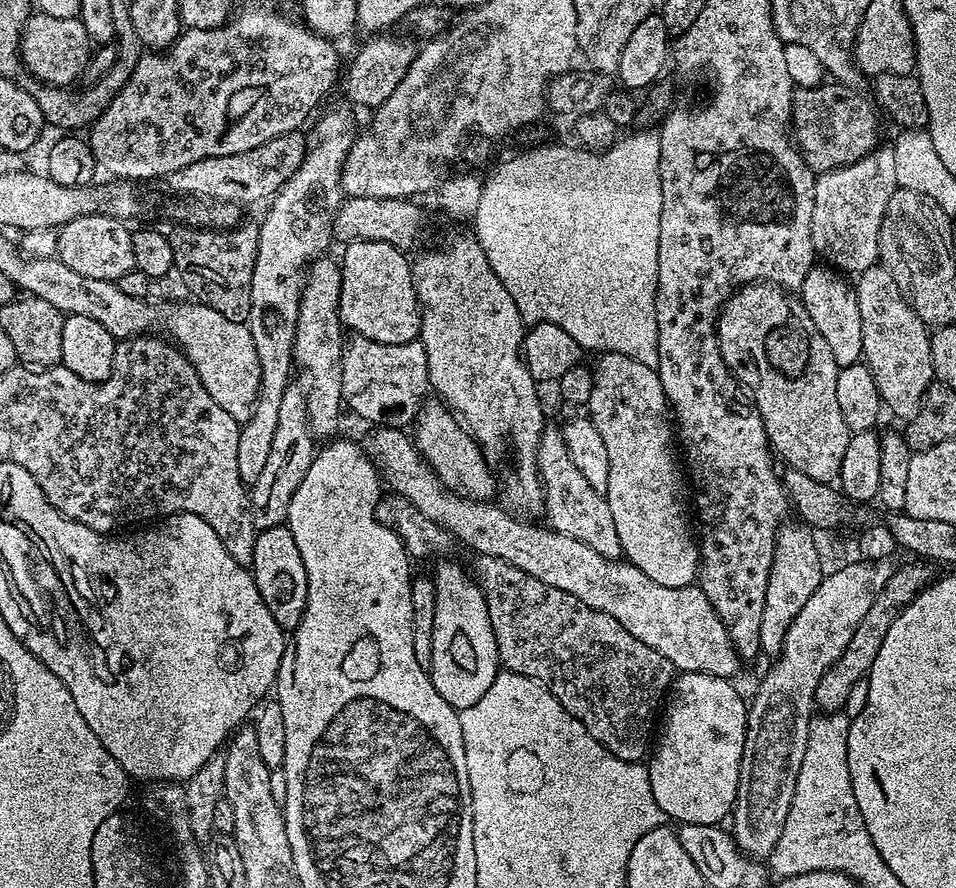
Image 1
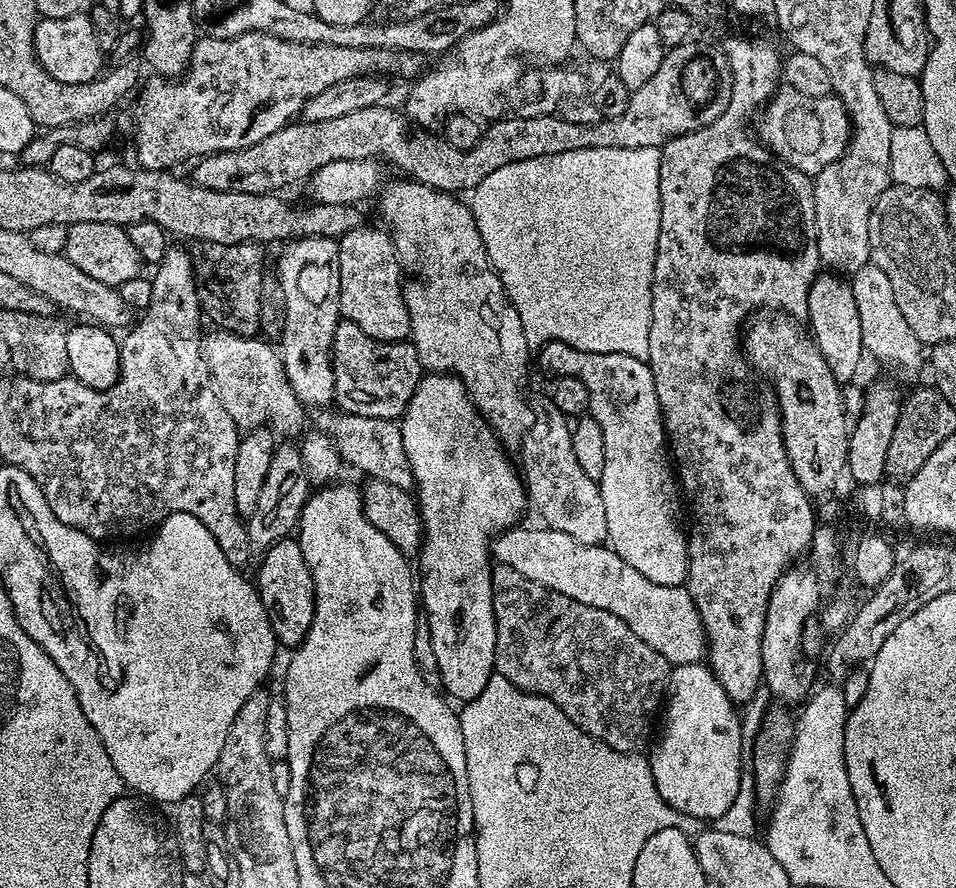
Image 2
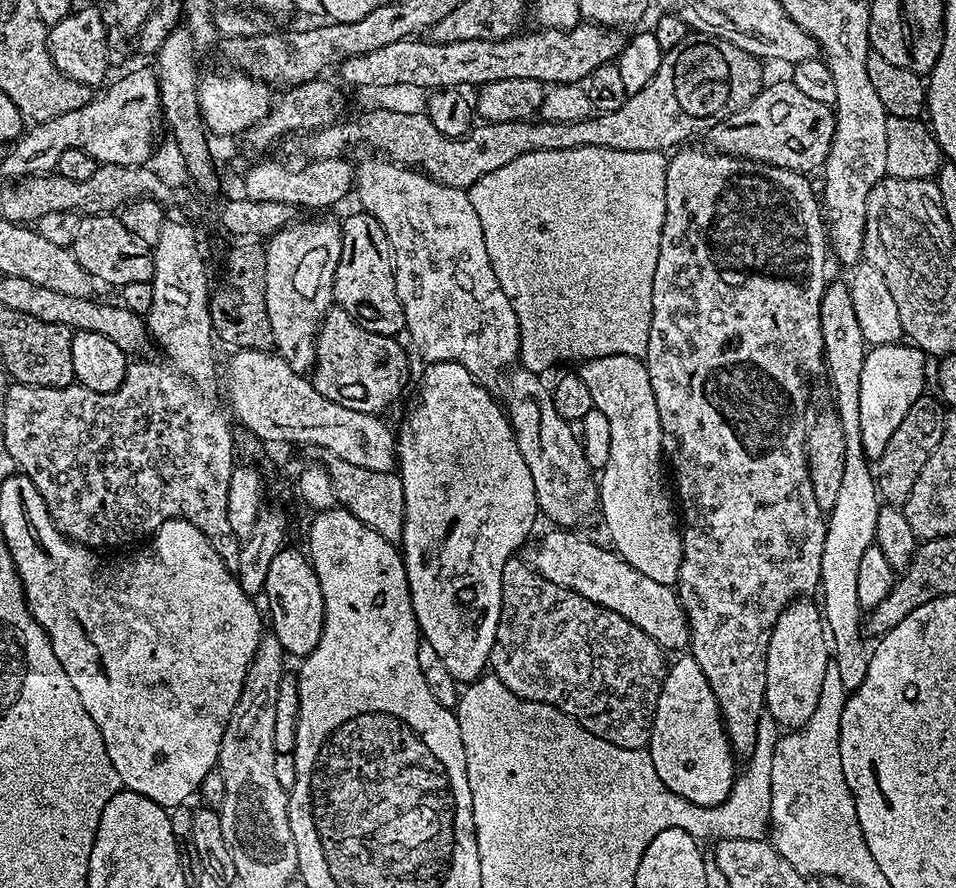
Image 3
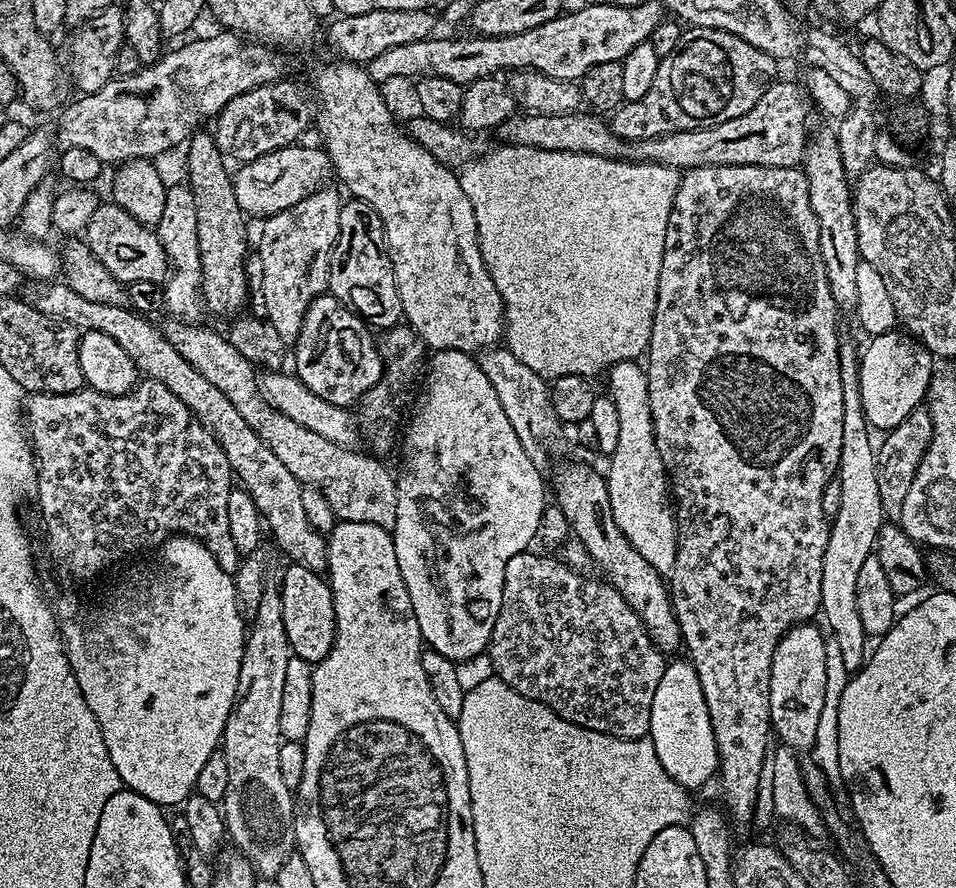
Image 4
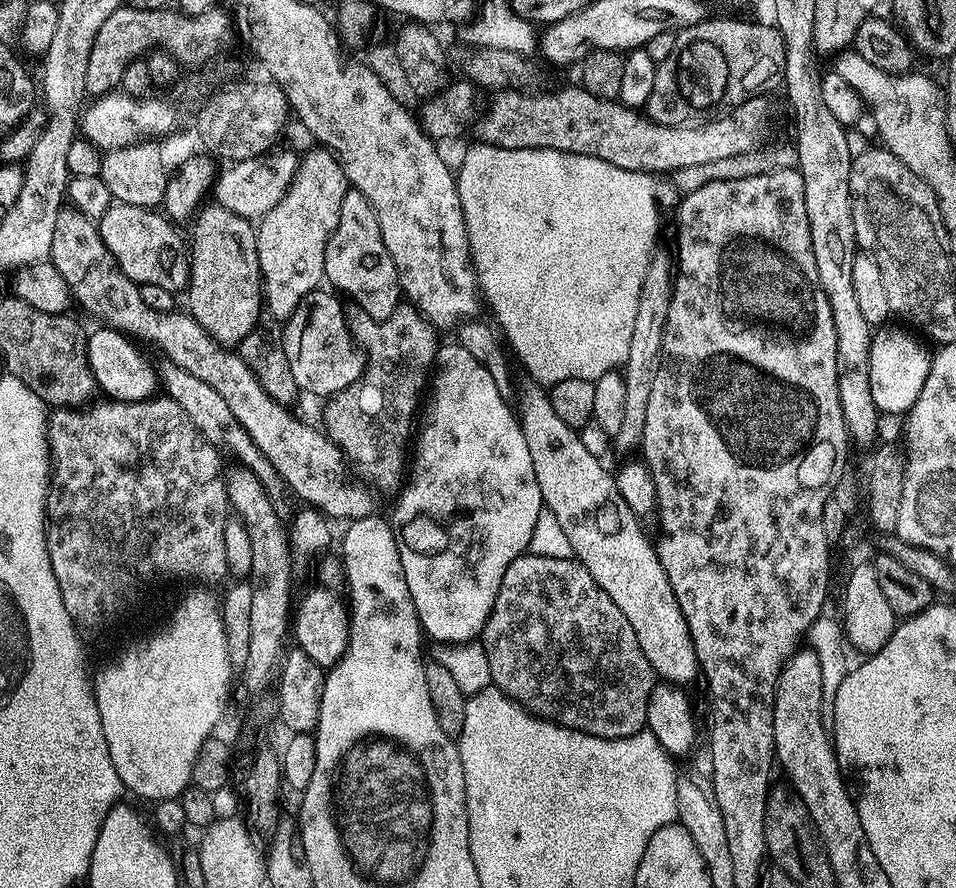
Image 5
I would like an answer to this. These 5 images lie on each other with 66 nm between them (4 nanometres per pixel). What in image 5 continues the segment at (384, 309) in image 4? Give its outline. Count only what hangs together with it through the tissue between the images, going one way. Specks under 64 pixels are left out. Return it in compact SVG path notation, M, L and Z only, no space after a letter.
M349 190L342 198L338 226L326 246L324 274L337 293L348 295L371 320L390 318L390 314L401 307L402 293L390 250L386 250L386 242L382 242L382 230L370 202L360 192Z

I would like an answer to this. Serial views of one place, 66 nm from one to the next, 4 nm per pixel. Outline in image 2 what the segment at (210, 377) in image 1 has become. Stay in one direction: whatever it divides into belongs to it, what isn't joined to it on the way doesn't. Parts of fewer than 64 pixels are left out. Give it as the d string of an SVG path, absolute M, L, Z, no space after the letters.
M223 330L212 331L216 332L209 336L207 333L202 340L204 361L208 363L218 398L222 406L226 406L226 414L234 418L236 427L251 430L267 426L273 433L280 435L281 432L284 435L281 437L299 437L305 431L306 405L296 397L295 390L290 386L279 351L273 345L271 348L268 345L271 343L264 338L239 336Z

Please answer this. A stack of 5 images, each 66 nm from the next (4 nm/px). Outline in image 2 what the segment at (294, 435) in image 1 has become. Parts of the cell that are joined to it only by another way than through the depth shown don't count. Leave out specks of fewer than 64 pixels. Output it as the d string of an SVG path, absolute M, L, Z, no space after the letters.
M292 442L280 443L273 447L270 470L266 473L266 482L262 482L258 502L254 505L254 514L246 517L248 545L256 554L263 554L267 548L274 546L274 542L287 540L297 531L300 512L310 495L310 481L300 457L299 447Z

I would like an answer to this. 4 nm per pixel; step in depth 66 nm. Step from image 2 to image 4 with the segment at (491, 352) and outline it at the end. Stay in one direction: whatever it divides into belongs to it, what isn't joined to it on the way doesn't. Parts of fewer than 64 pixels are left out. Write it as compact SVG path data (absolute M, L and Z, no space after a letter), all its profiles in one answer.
M341 59L340 64L328 64L325 68L320 68L316 72L316 96L314 92L314 100L318 107L314 112L314 128L320 131L322 141L322 147L327 152L330 162L332 163L332 171L335 179L340 179L346 187L349 188L351 195L358 200L364 200L373 210L378 214L378 218L382 218L382 226L384 227L384 243L388 249L388 257L392 263L392 269L394 270L394 278L396 279L396 285L398 286L398 298L402 302L402 310L404 311L403 319L406 321L407 327L412 328L420 335L420 340L423 342L425 349L428 350L462 350L463 352L471 352L473 354L479 353L481 350L491 348L501 343L504 334L504 303L502 298L498 294L498 286L494 286L494 278L490 278L490 274L486 270L484 265L484 259L482 258L482 250L480 249L480 243L478 242L478 226L476 225L476 219L474 218L474 206L470 206L470 198L466 198L466 190L462 190L460 185L460 177L451 168L447 168L442 162L438 162L438 158L434 158L434 154L430 154L426 150L422 150L422 146L418 146L418 142L414 142L407 134L407 131L398 123L397 117L393 115L393 111L387 108L386 102L383 100L383 94L380 93L380 85L375 80L370 78L370 74L359 63L353 63L351 60Z

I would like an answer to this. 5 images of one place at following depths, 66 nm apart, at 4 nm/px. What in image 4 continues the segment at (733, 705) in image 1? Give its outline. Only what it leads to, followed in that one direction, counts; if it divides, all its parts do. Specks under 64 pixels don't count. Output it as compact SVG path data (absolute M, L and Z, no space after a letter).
M681 658L665 663L662 682L658 682L658 690L654 690L654 702L650 705L650 730L648 736L654 742L654 750L658 754L658 762L662 762L662 770L674 778L686 790L700 788L708 779L717 775L720 767L718 746L714 742L714 726L710 726L710 710L706 710L706 694L702 694L702 682L698 682L698 674L692 661Z

